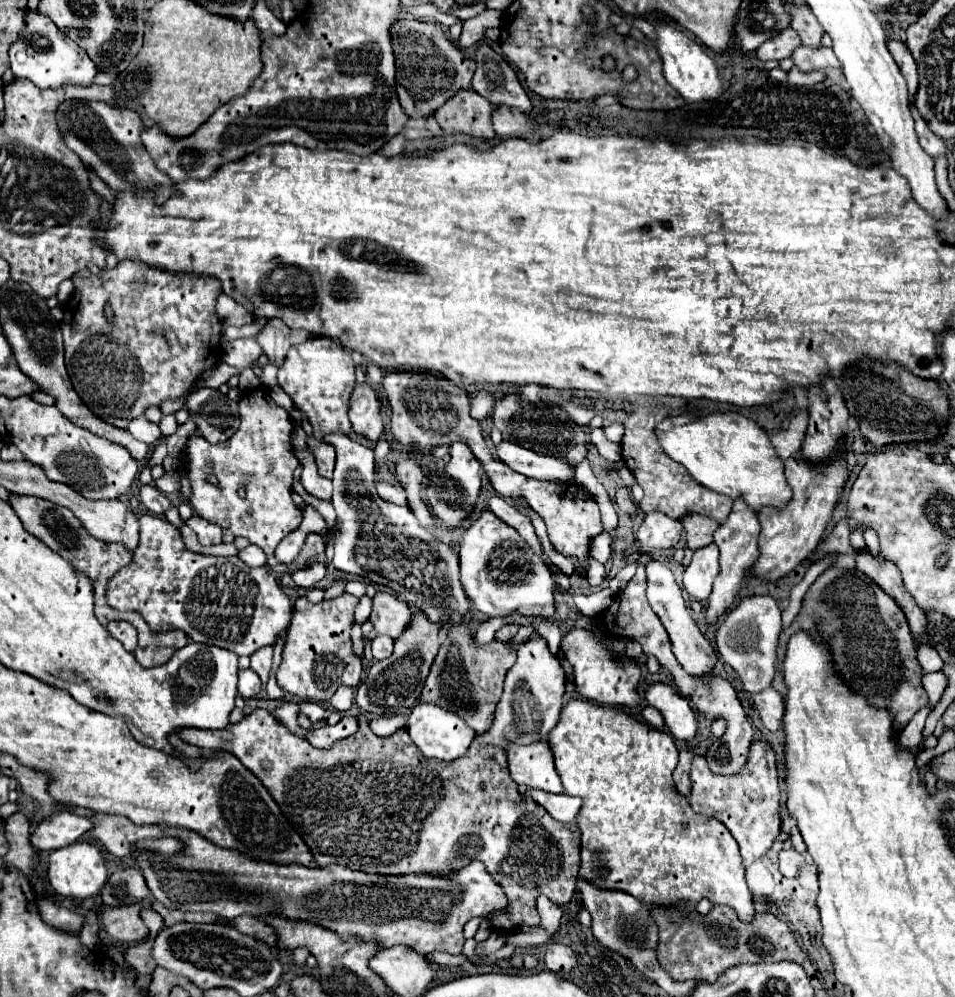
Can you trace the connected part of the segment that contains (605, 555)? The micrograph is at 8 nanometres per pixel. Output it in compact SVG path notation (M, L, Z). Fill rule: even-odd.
M602 531L600 535L594 537L594 543L592 543L592 551L590 555L600 561L600 563L606 563L610 559L610 553L612 553L612 535Z

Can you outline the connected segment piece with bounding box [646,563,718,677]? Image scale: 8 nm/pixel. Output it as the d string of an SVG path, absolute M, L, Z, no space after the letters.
M648 563L646 565L646 573L648 573L648 601L654 609L654 613L660 617L662 625L668 631L670 643L672 643L672 653L676 657L676 661L682 665L682 669L692 675L692 677L708 677L714 671L714 665L718 661L718 655L714 653L714 647L704 639L704 635L698 631L694 619L690 617L690 611L684 603L680 585L676 583L674 573L662 565L662 563Z

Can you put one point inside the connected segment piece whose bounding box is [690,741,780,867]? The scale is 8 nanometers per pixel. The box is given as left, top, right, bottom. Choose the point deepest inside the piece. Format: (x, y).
(747, 804)

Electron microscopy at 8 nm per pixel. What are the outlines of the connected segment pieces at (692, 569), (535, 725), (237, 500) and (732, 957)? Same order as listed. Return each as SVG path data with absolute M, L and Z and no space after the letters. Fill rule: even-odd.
M710 543L708 547L694 551L692 563L684 571L682 585L696 601L706 601L712 591L716 575L718 575L718 547Z
M538 635L530 637L518 647L518 659L506 675L504 695L496 707L492 729L484 735L478 735L476 741L482 745L498 745L500 749L506 749L508 743L530 745L538 739L546 739L560 719L564 683L564 669L560 661L548 651L546 641Z
M248 391L248 393L244 393L238 407L240 407L240 427L228 441L212 445L200 433L192 433L188 437L188 443L186 443L186 449L184 449L184 455L182 455L182 463L186 467L186 475L188 475L190 485L192 485L190 503L196 511L196 515L200 515L202 519L206 519L214 525L220 525L222 529L230 529L234 535L246 537L250 543L258 545L268 555L268 567L272 571L276 571L276 573L294 573L302 567L308 567L310 557L314 557L318 553L324 553L324 541L320 541L320 537L318 537L318 547L310 547L308 541L306 541L306 545L302 547L302 551L300 551L300 555L294 563L284 565L274 555L274 549L278 547L278 543L288 533L298 529L300 523L302 523L302 511L294 505L292 489L290 489L292 481L294 481L294 469L300 465L298 459L294 457L294 449L292 449L292 441L290 441L292 439L292 429L294 429L292 419L282 407L278 407L272 401L268 391ZM206 459L212 459L214 467L208 467ZM212 473L218 477L220 487L208 483L208 475L212 475Z
M680 903L678 907L652 909L652 917L660 929L658 961L674 981L714 981L732 965L760 961L794 961L816 981L814 963L798 947L790 927L772 913L758 913L754 923L742 923L726 905L716 905L706 917L700 917L688 903Z

